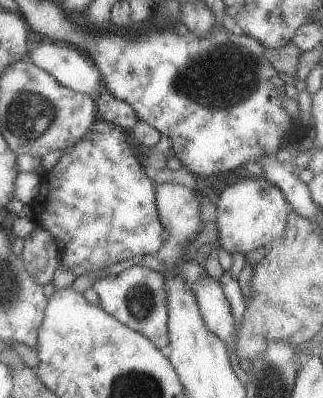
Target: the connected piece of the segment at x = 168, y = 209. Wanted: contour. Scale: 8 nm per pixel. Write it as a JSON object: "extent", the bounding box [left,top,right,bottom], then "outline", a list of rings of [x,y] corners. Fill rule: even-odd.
{"extent":[153,183,201,267],"outline":[[[157,183],[155,184],[154,197],[158,219],[165,231],[165,241],[153,256],[167,267],[175,267],[175,265],[182,263],[179,257],[185,254],[185,247],[188,246],[192,238],[198,235],[197,232],[201,229],[199,194],[194,194],[193,191],[181,185]]]}

